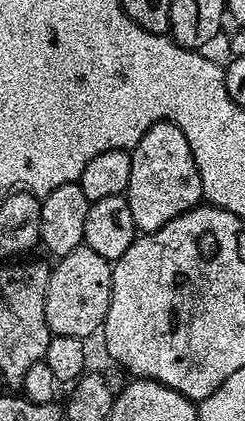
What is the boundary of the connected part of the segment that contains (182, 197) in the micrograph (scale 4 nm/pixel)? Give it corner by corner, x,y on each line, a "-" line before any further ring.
163,121
152,125
144,137
130,151
132,174
128,177
126,200
128,209
132,209
132,221
139,232
155,231
172,217
191,211
203,202
202,178
196,169
188,137
172,121

